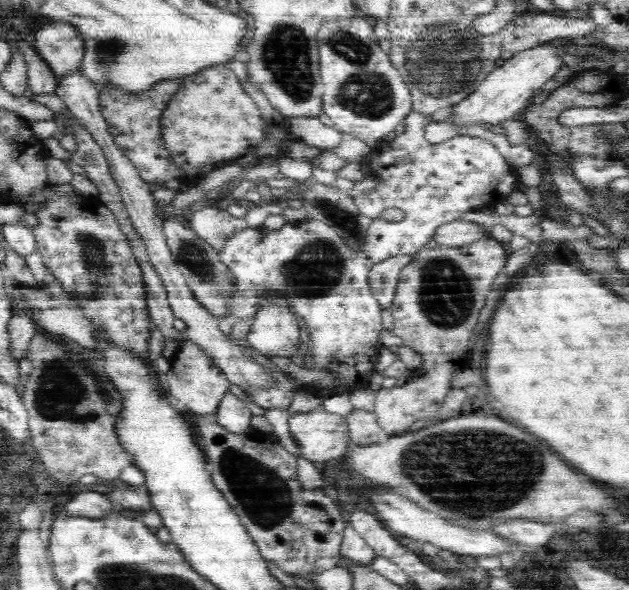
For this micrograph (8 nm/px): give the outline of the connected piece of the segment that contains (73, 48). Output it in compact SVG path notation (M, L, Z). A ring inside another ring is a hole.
M53 20L35 34L35 47L56 76L81 66L85 55L85 39L79 28L67 20Z

